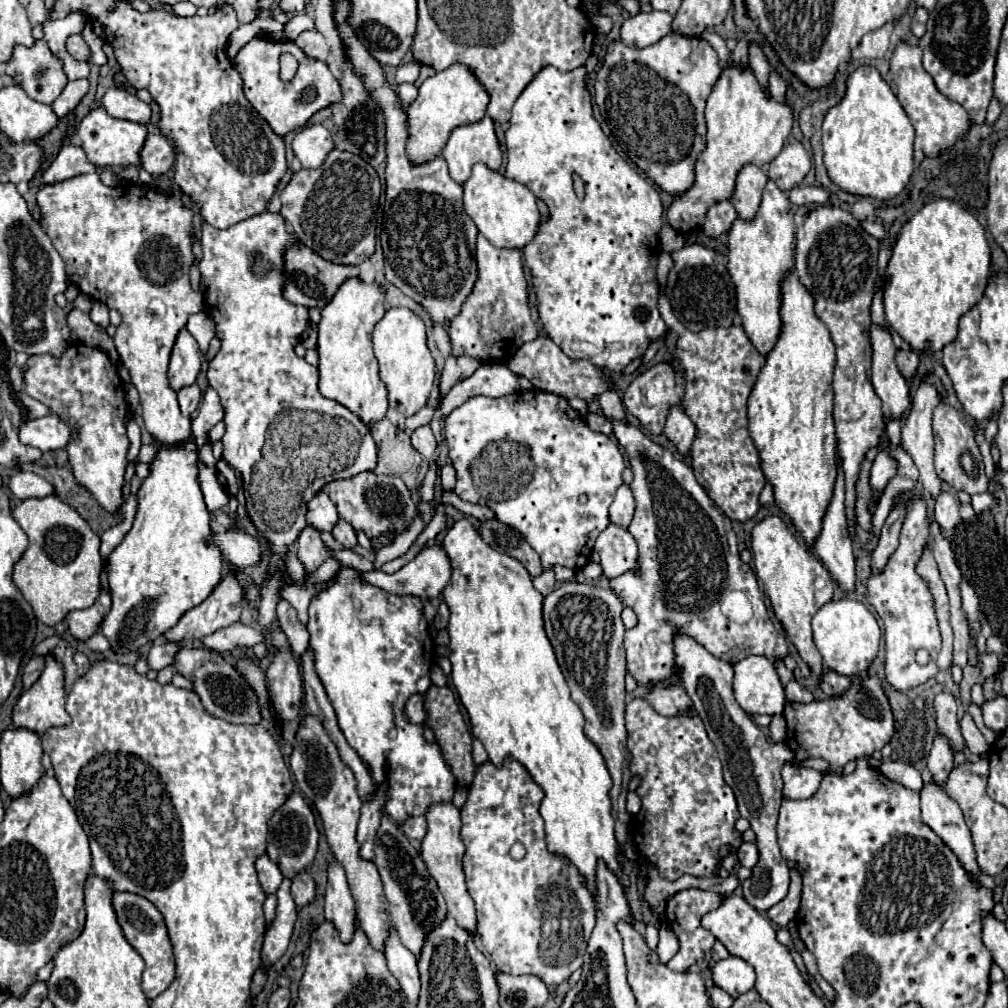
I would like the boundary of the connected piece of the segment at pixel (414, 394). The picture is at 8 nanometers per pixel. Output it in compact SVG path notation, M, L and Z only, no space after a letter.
M390 308L384 318L374 328L374 354L380 362L380 376L388 388L390 408L402 412L404 416L416 414L426 406L428 396L434 386L434 360L426 346L426 326L424 322L406 308Z

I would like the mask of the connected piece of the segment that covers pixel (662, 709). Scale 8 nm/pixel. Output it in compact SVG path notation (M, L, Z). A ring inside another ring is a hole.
M658 684L654 686L648 694L646 700L652 704L652 708L656 712L660 712L662 716L678 716L682 712L694 712L692 700L686 694L686 690L678 684L678 686L666 686L666 684Z

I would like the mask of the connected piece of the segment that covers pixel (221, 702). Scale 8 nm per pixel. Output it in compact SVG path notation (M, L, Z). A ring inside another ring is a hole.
M182 646L174 656L174 668L178 674L186 676L194 684L194 692L200 696L202 706L214 718L224 718L232 724L260 724L260 704L254 688L246 682L246 678L228 664L218 652L210 652L208 648L188 648Z

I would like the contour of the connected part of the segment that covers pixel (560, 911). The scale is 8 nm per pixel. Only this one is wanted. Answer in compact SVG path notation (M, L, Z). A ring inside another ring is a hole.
M508 756L502 766L494 766L490 760L478 764L474 780L468 788L466 804L462 808L460 838L466 846L462 862L468 892L476 902L476 930L498 970L512 976L536 974L544 984L558 986L560 982L570 978L576 968L582 966L584 948L594 928L596 904L592 892L586 888L586 878L578 872L578 868L562 854L554 854L546 848L544 820L538 812L542 798L544 790L532 780L528 770L518 760ZM512 842L524 844L526 856L522 860L514 860L510 856ZM542 914L544 918L552 918L550 944L542 942Z

